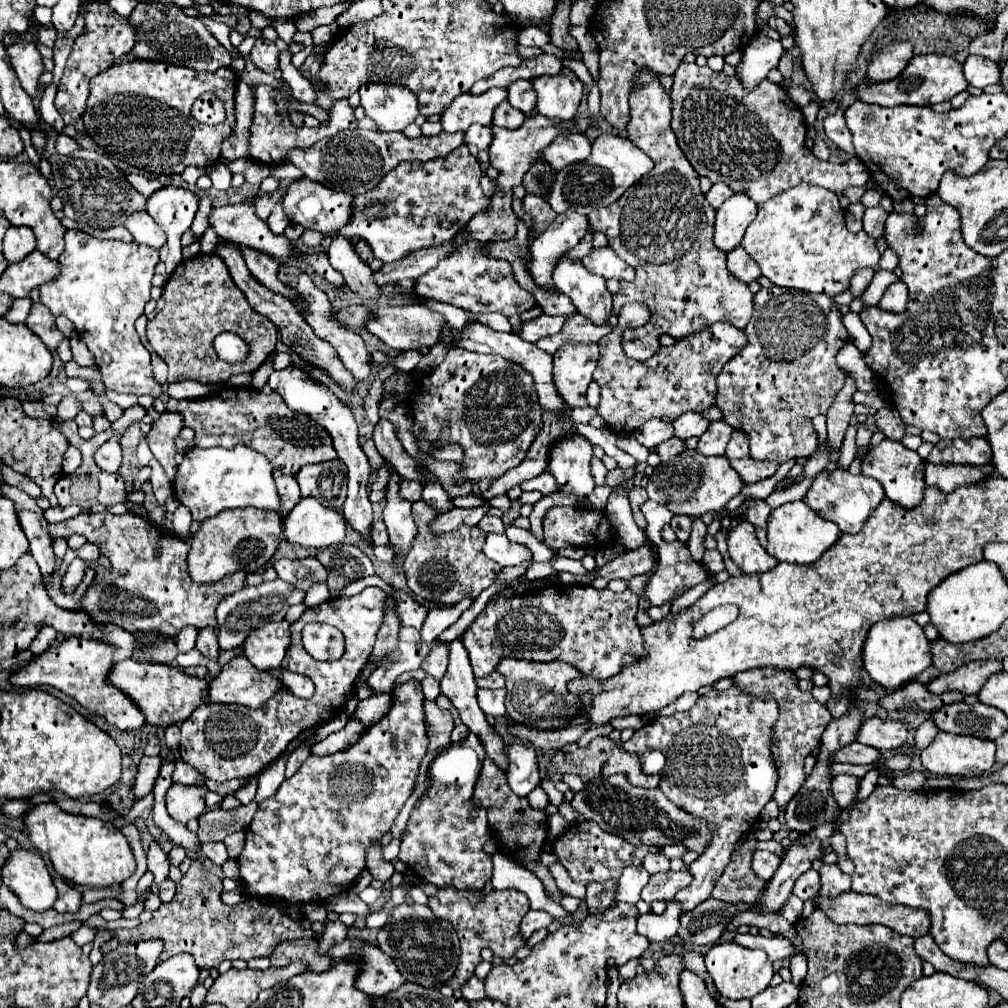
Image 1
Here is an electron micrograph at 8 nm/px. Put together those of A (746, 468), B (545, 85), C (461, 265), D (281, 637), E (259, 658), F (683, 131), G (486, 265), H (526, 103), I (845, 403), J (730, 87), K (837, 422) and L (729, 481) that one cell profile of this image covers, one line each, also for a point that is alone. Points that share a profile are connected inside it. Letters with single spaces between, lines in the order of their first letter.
A
B
C G
D E
F J
H
I K
L

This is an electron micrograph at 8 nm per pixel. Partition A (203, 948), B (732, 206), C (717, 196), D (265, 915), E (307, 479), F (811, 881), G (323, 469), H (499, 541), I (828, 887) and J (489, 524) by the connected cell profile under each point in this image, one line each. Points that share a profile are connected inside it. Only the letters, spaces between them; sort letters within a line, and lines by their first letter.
A D
B
C
E G
F
H
I
J

